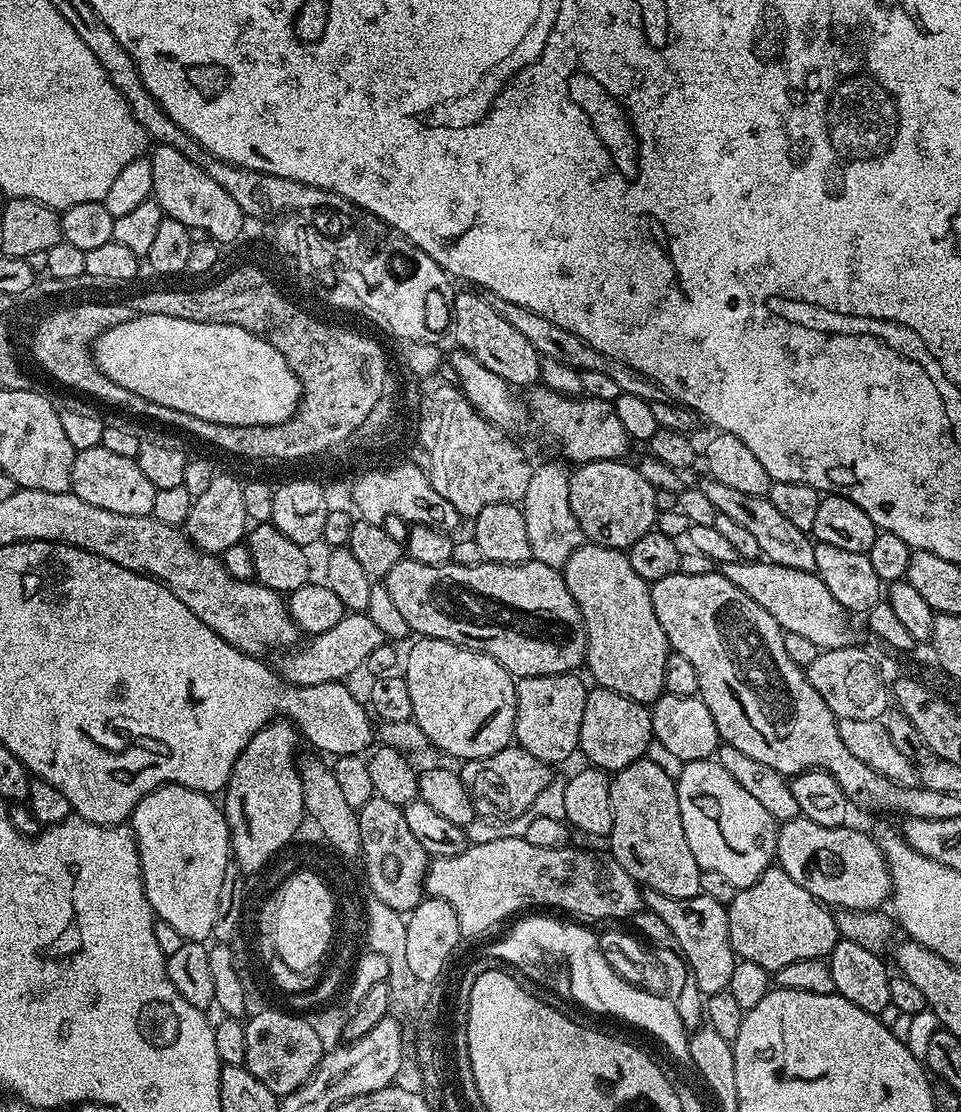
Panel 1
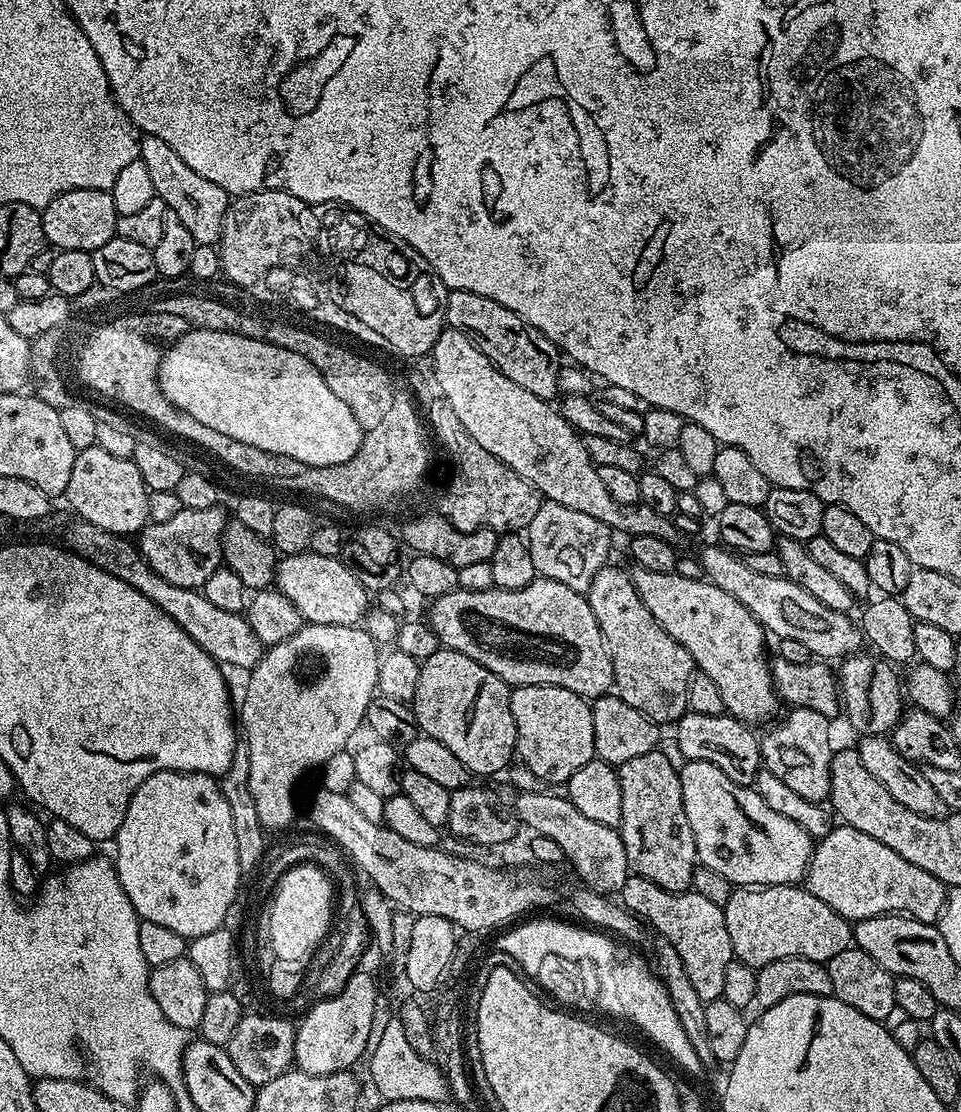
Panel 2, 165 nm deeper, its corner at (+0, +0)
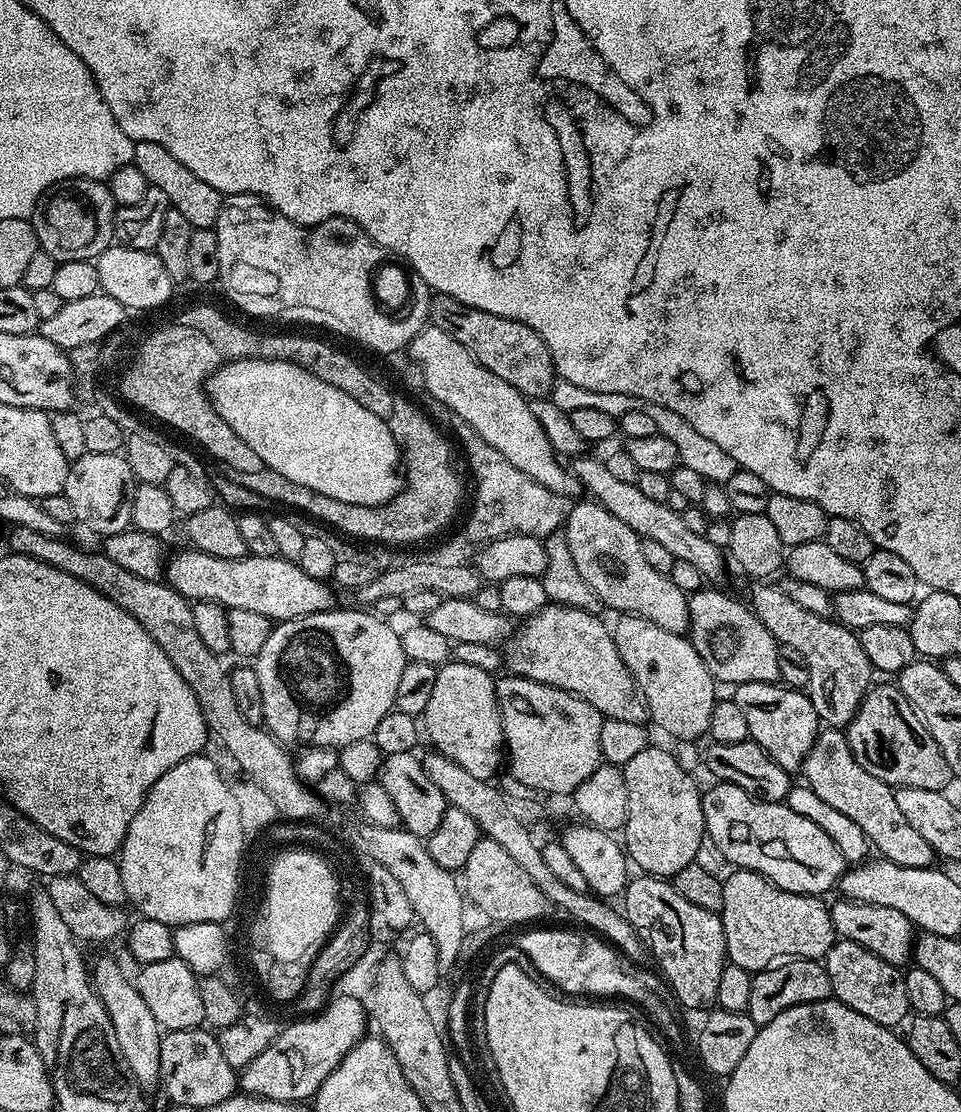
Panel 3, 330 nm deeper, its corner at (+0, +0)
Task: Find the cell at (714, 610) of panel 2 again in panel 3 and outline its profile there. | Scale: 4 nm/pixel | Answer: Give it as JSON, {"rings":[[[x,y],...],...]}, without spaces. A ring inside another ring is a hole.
{"rings":[[[591,498],[581,499],[567,509],[562,525],[562,535],[567,542],[578,574],[585,579],[586,585],[600,599],[605,609],[613,608],[616,614],[641,616],[662,630],[688,631],[688,596],[669,576],[658,574],[642,555],[642,540],[626,522],[614,518],[610,510]]]}

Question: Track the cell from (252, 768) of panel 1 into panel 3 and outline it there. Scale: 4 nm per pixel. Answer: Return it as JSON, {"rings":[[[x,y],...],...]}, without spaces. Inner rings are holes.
{"rings":[[[336,606],[326,612],[281,620],[266,638],[266,646],[254,657],[262,689],[263,727],[281,744],[339,750],[350,742],[369,739],[378,722],[395,709],[398,682],[406,663],[400,632],[392,629],[387,619],[352,608]]]}

